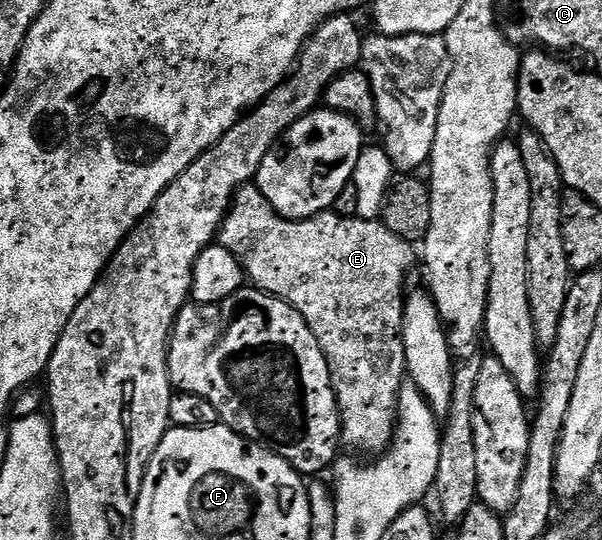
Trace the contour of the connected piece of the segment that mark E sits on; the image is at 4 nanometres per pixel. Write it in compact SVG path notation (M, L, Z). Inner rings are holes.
M247 183L234 194L234 199L230 203L230 210L227 211L225 219L222 221L222 228L218 230L216 238L217 244L222 245L242 265L243 274L252 280L253 288L262 290L263 293L271 293L273 297L278 297L282 301L288 302L291 307L303 317L316 339L320 343L320 351L324 351L328 371L332 379L334 394L338 400L338 414L342 420L342 445L355 454L374 453L370 455L381 455L390 446L390 441L394 437L394 426L398 423L398 393L401 391L404 382L407 380L406 356L404 355L404 343L402 342L402 307L404 298L407 296L406 276L410 273L414 261L416 265L416 249L411 242L406 241L400 235L388 231L388 227L383 225L381 220L364 221L357 215L341 217L335 211L317 213L315 217L306 217L303 221L293 221L287 217L282 217L264 199L264 195L259 191L257 184Z

